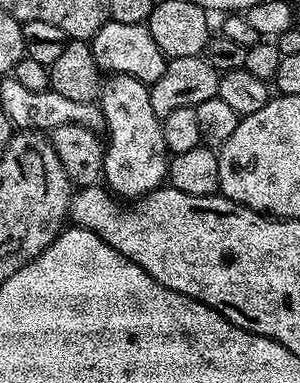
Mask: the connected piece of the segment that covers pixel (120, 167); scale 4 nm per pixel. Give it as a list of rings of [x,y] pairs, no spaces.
[[[110,75],[104,81],[101,89],[99,105],[104,116],[104,125],[107,127],[107,131],[109,130],[109,140],[107,136],[105,150],[104,187],[117,198],[124,198],[123,196],[142,198],[148,195],[149,192],[155,191],[156,188],[162,187],[169,175],[171,156],[163,142],[162,117],[157,116],[155,109],[151,107],[149,85],[139,82],[139,78]]]

